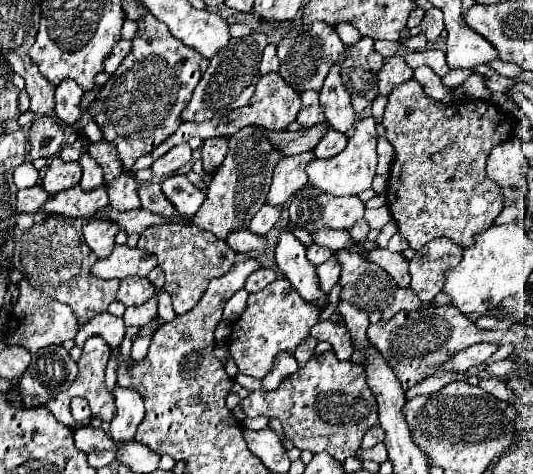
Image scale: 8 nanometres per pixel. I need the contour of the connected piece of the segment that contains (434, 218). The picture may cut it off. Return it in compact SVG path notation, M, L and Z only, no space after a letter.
M412 79L404 85L398 85L390 93L382 125L386 129L386 139L396 149L386 201L394 221L398 223L398 233L410 243L414 251L418 251L422 245L436 237L448 237L464 249L470 247L474 243L472 235L488 229L498 217L498 213L504 209L502 189L486 175L486 157L492 145L498 145L506 137L514 135L514 115L504 117L504 113L488 101L458 101L456 105L442 107L438 105L438 101L426 97L422 93L422 85Z

